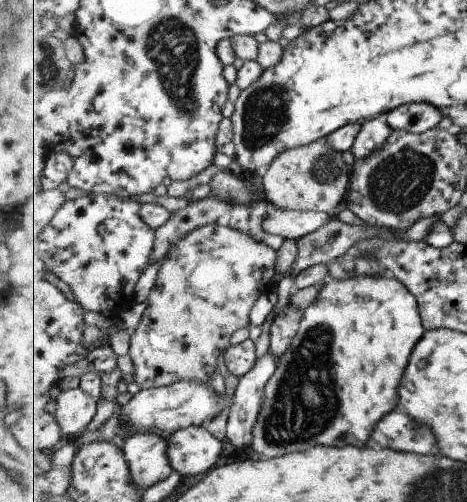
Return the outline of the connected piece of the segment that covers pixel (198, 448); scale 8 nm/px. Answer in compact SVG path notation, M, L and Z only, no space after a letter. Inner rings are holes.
M204 425L181 429L167 438L167 454L181 476L201 476L215 467L223 446L217 435Z

